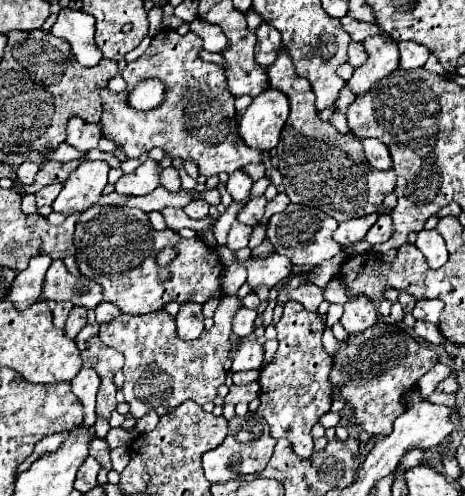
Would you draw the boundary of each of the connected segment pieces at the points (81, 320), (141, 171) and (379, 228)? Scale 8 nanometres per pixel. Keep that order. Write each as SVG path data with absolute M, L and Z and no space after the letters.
M73 307L71 313L69 313L69 319L67 319L67 325L65 325L65 331L71 339L77 337L77 333L87 325L87 311L85 307Z
M147 159L133 173L123 175L115 183L115 191L121 193L121 195L147 195L147 193L151 193L153 189L159 187L161 169L163 167L157 161Z
M379 215L379 219L377 219L377 223L369 229L369 233L367 233L367 243L371 243L371 245L377 245L377 243L385 243L385 241L389 241L389 237L393 235L393 223L391 223L391 217L389 215Z

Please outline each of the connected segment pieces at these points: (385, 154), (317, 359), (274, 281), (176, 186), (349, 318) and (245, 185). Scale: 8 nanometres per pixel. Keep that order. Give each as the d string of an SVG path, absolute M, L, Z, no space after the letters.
M365 139L363 147L365 147L367 161L375 169L391 169L391 155L389 155L389 149L383 143L379 143L377 139Z
M287 301L283 309L281 321L275 325L279 349L271 363L261 369L259 385L261 385L261 405L259 415L271 427L271 437L285 437L291 441L291 447L299 459L309 459L313 455L313 437L311 429L319 423L321 415L331 409L331 383L329 373L333 367L333 359L325 353L321 345L323 337L323 321L317 313L307 311L297 301Z
M273 253L269 259L249 259L243 265L247 267L247 273L249 273L247 283L251 287L257 287L257 285L275 287L285 277L289 277L293 271L293 265L289 263L289 259L285 259L285 255L277 255L277 253Z
M169 167L169 169L163 169L161 173L161 185L169 191L179 191L181 189L181 177L177 173L175 167Z
M357 297L357 299L349 299L345 303L345 313L341 317L341 325L345 327L345 331L349 335L361 333L369 327L373 327L377 323L379 315L377 315L377 307L367 299L367 297Z
M233 171L231 177L229 177L229 181L225 183L225 187L227 187L229 195L233 197L233 201L243 203L243 205L247 205L247 201L249 201L251 185L253 185L251 183L251 177L245 175L243 171Z

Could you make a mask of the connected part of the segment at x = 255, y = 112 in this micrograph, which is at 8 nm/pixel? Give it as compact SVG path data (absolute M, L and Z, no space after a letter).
M277 89L255 97L239 121L239 135L247 147L271 151L279 143L281 129L289 117L289 99Z

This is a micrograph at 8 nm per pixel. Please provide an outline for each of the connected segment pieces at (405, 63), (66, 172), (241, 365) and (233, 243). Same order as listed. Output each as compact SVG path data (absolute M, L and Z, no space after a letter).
M401 41L399 51L401 51L401 63L399 63L401 69L423 67L429 57L429 49L425 45L419 45L413 41Z
M47 161L45 165L41 165L41 171L37 173L35 177L35 183L33 185L19 185L15 183L13 189L17 193L37 193L39 189L43 189L45 185L51 185L51 183L65 183L67 177L79 167L79 161L67 161L67 163L61 163L61 161Z
M241 341L237 355L233 357L231 371L259 369L263 365L263 345L257 341Z
M235 221L233 225L231 225L231 231L229 231L229 237L227 237L227 247L229 249L243 249L243 247L247 247L247 243L249 243L249 237L251 237L251 227L249 225L245 225L245 223L239 223L239 221Z

